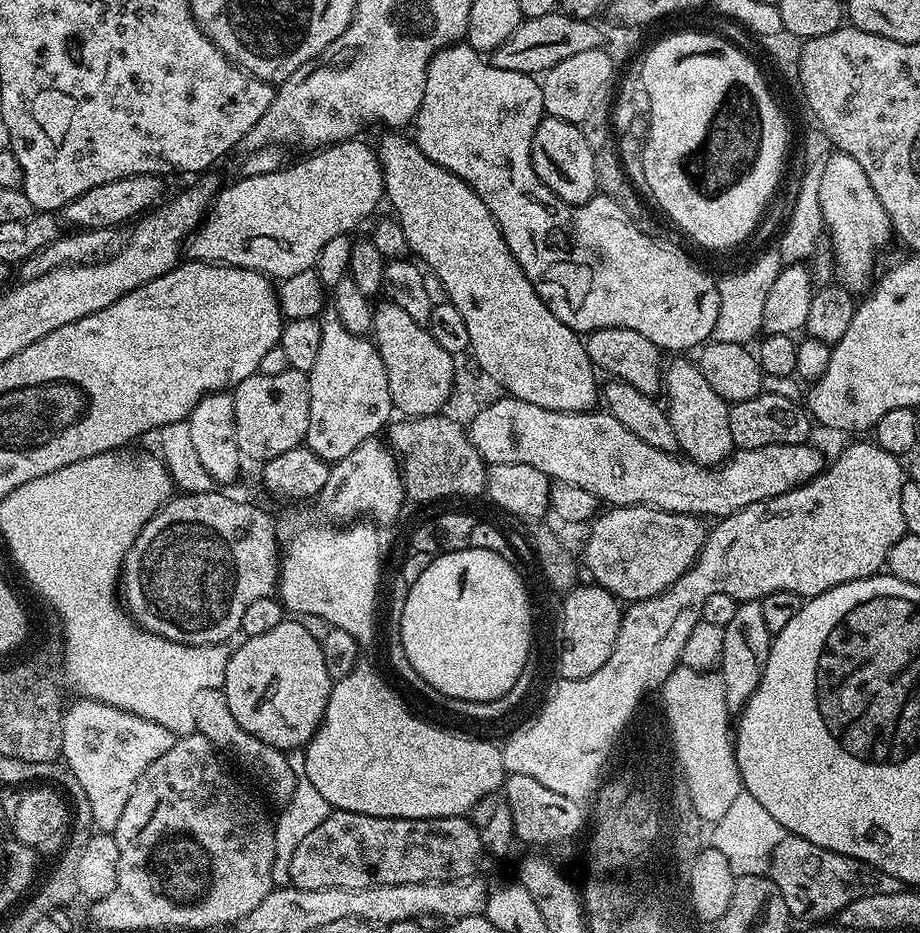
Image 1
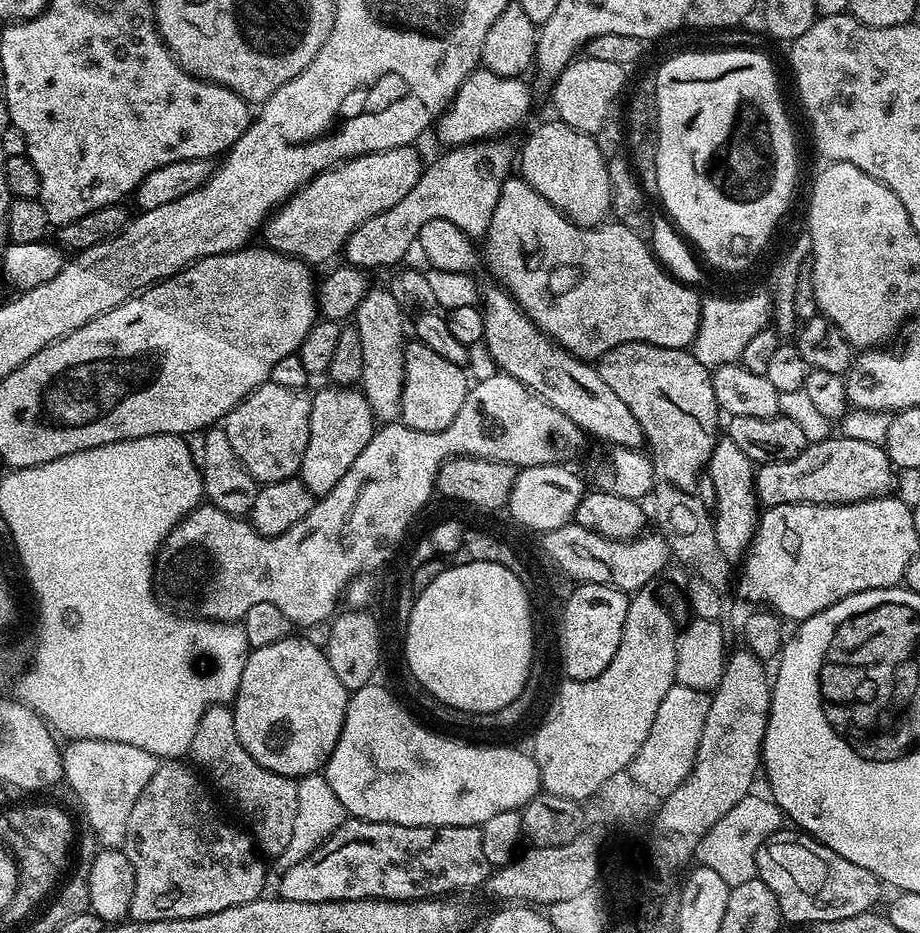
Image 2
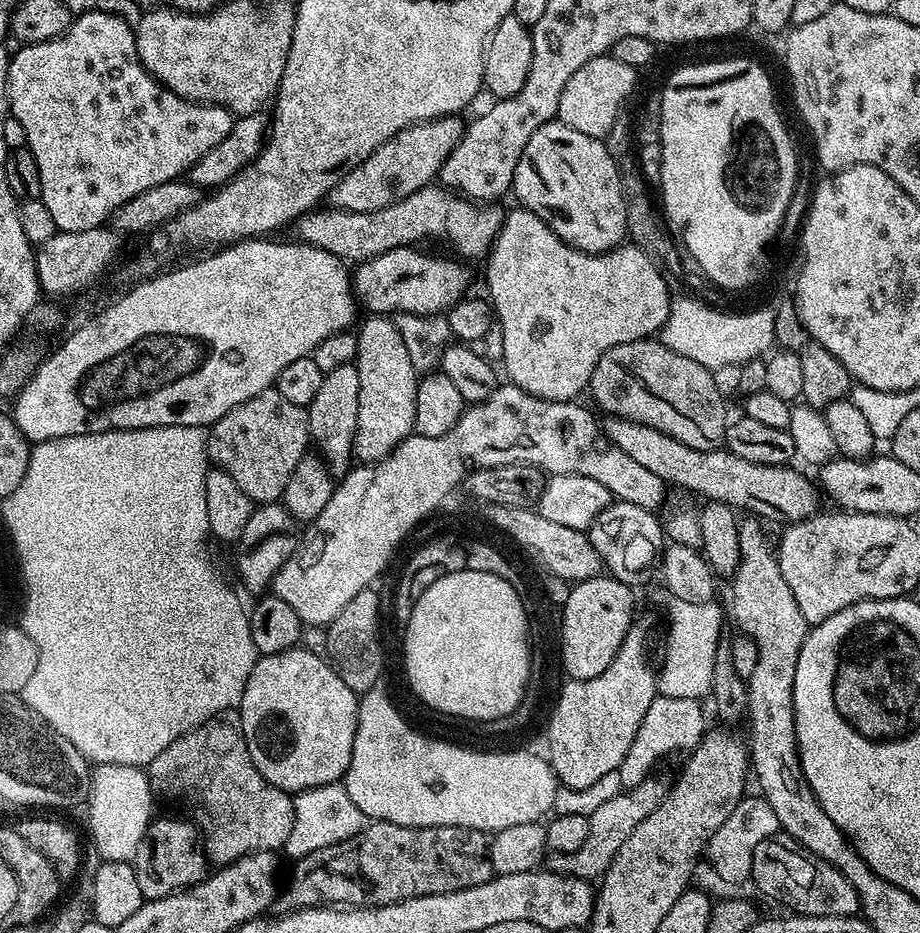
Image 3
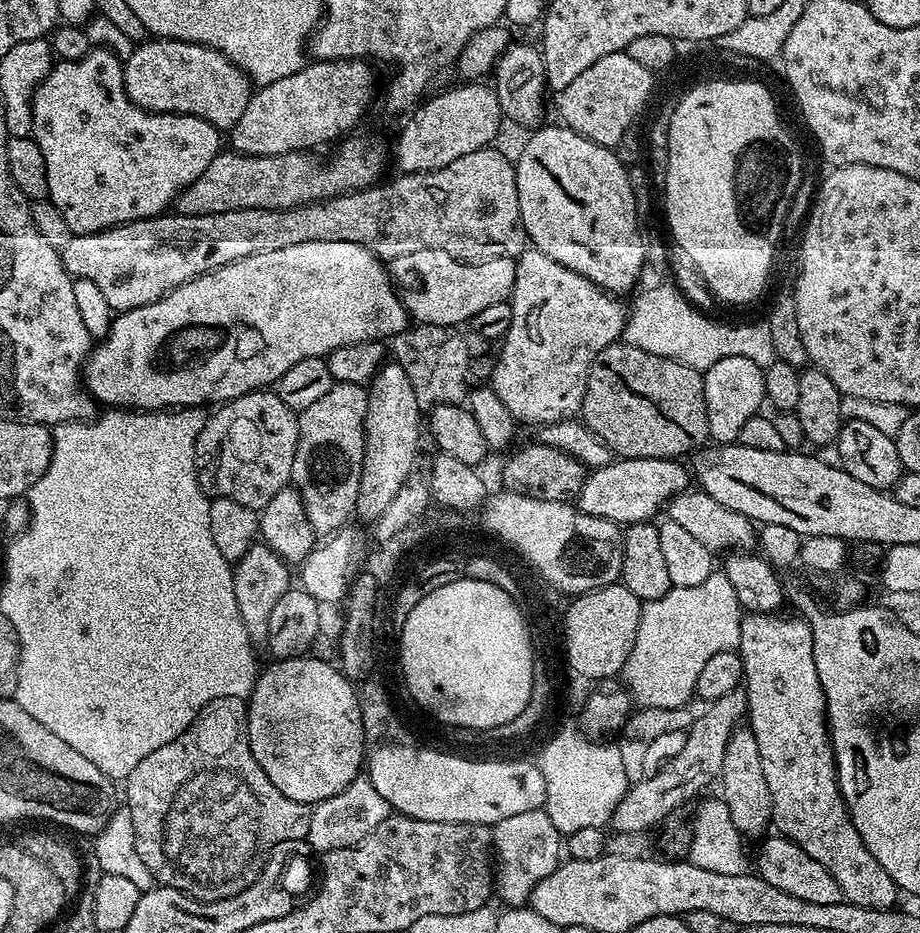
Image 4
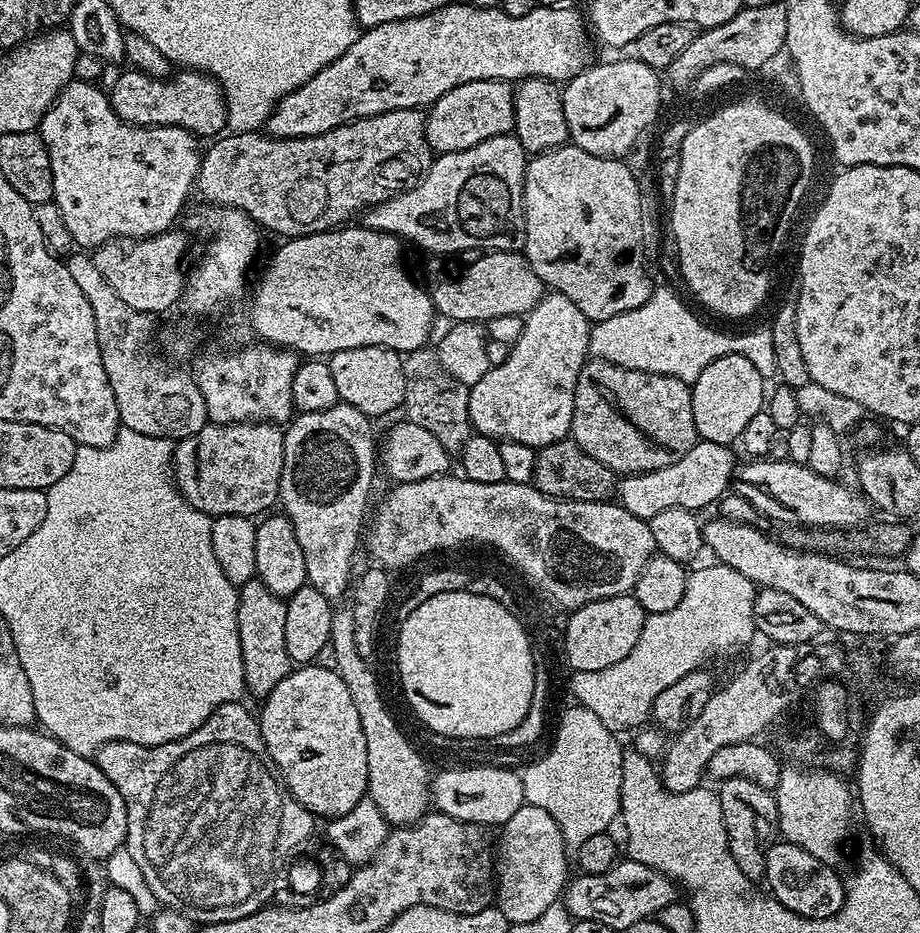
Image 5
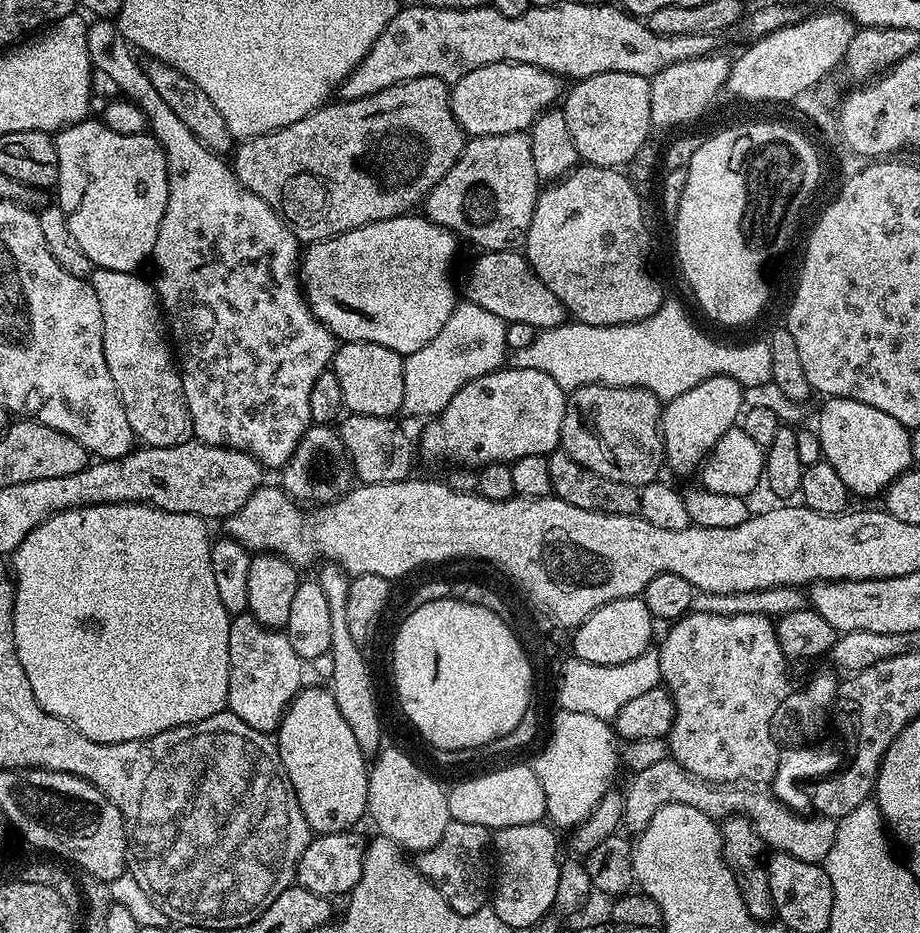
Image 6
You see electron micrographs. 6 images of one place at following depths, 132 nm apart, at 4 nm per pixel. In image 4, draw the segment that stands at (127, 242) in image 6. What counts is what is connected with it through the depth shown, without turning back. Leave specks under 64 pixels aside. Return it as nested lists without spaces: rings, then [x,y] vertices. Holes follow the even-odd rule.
[[[98,46],[93,47],[85,57],[79,58],[78,61],[60,60],[53,63],[50,74],[37,86],[32,96],[30,135],[38,142],[42,150],[42,158],[46,158],[47,199],[51,200],[54,206],[58,206],[58,210],[62,210],[62,218],[66,218],[66,226],[70,226],[72,233],[77,236],[85,236],[91,232],[105,232],[107,228],[115,228],[117,224],[129,224],[132,220],[148,220],[152,216],[161,215],[167,209],[164,207],[167,204],[169,207],[180,195],[180,191],[190,186],[190,182],[194,182],[194,178],[198,178],[198,174],[202,174],[202,170],[206,170],[206,166],[210,166],[210,162],[214,162],[214,158],[222,151],[221,129],[215,128],[210,122],[197,116],[183,116],[173,112],[147,112],[144,108],[138,107],[133,100],[128,99],[121,57],[116,57],[108,48],[98,48]]]

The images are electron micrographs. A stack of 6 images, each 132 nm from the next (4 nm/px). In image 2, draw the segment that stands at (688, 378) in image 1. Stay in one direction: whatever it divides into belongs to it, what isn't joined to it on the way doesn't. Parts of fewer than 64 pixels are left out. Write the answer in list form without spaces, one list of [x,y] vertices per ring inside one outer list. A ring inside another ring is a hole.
[[[727,438],[717,439],[712,453],[708,458],[706,473],[714,482],[714,498],[716,505],[712,525],[714,534],[718,538],[718,550],[730,562],[743,561],[744,554],[748,550],[748,543],[756,532],[758,519],[758,501],[756,499],[756,468],[734,442]]]

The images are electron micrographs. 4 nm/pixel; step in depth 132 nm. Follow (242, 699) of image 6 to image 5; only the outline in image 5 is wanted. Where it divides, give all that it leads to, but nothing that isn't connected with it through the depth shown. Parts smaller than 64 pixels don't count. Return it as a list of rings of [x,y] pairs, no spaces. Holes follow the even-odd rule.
[[[260,580],[239,585],[238,637],[242,642],[242,665],[245,670],[245,689],[250,697],[263,698],[293,671],[292,659],[286,654],[286,600],[285,597],[266,590]]]

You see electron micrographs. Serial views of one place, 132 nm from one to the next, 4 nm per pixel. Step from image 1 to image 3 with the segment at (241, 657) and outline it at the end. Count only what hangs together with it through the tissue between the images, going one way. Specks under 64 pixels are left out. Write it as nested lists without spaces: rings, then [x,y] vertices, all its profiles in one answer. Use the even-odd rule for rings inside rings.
[[[297,646],[257,659],[254,670],[250,671],[238,711],[250,758],[254,766],[258,766],[262,778],[283,792],[295,794],[343,781],[354,750],[359,709],[357,693],[352,692],[342,678],[338,678],[327,659]]]

